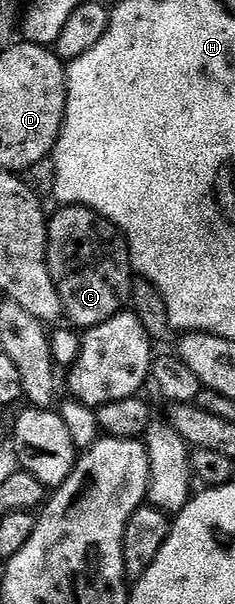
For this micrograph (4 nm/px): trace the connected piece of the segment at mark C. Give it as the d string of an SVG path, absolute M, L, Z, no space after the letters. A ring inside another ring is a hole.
M62 206L55 214L51 213L46 228L46 269L62 301L62 312L71 327L89 328L99 326L104 320L123 313L130 301L132 289L132 267L130 249L126 240L118 233L118 227L104 216L86 206Z

